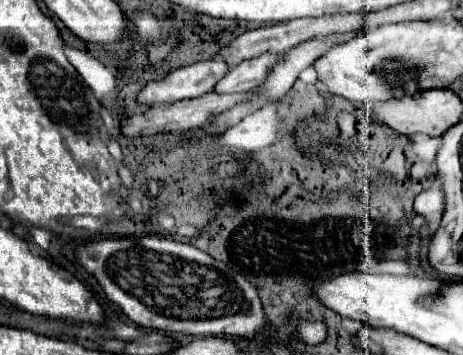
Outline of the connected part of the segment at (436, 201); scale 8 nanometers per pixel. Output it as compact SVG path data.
M437 185L415 197L415 211L423 215L429 223L443 217L443 189Z

